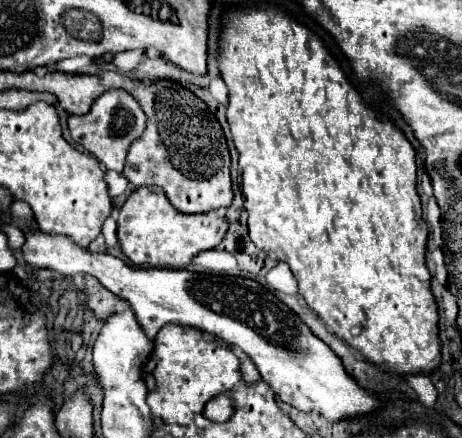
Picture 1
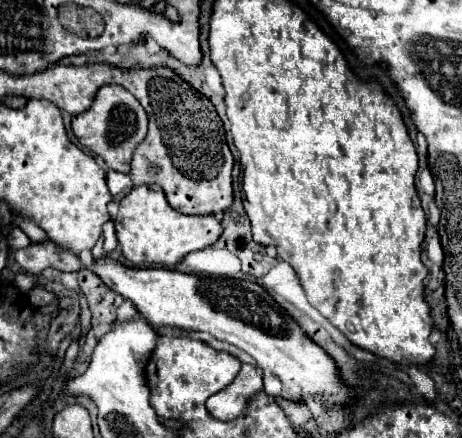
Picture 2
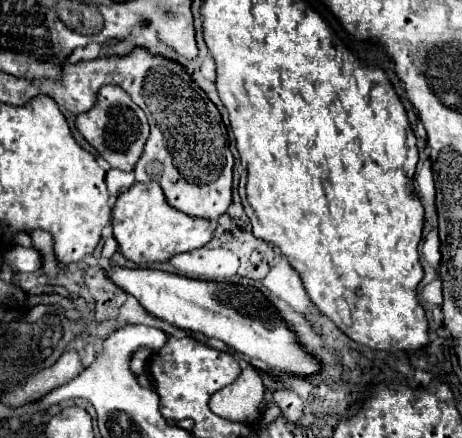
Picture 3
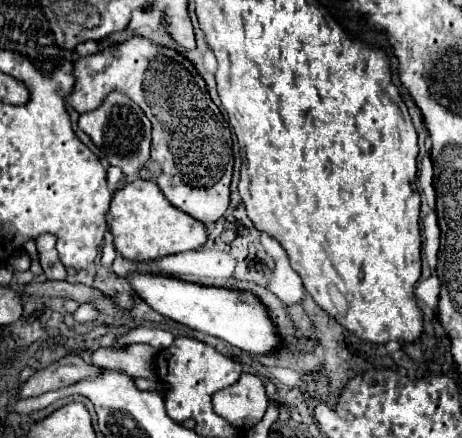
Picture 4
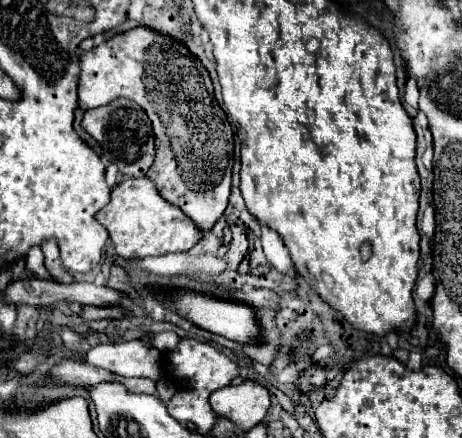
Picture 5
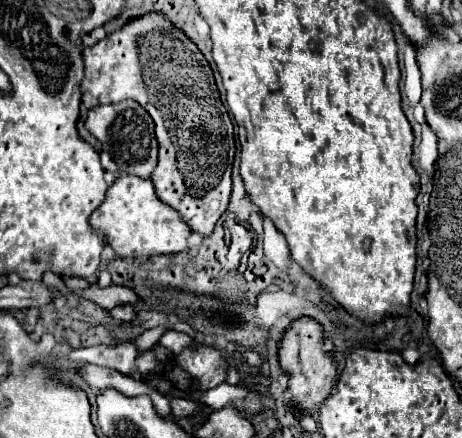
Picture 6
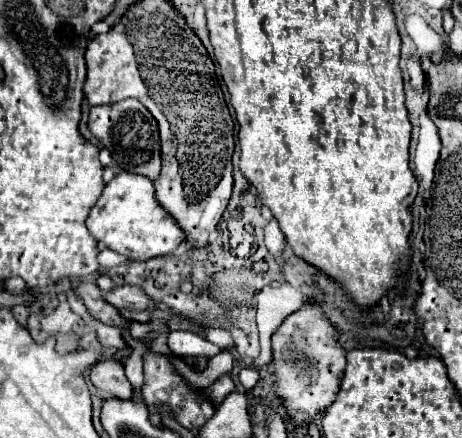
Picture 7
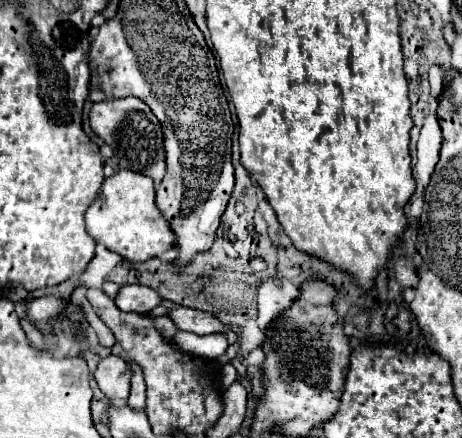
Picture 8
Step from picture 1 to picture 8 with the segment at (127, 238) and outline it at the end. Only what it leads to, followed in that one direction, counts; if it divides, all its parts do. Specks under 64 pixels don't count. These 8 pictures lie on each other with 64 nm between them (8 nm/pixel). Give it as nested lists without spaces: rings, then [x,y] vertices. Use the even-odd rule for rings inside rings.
[[[118,170],[104,180],[100,196],[86,212],[86,230],[94,240],[102,242],[108,250],[120,254],[130,262],[144,262],[156,258],[160,252],[174,248],[176,238],[154,202],[154,184],[150,176],[142,176],[130,170]]]

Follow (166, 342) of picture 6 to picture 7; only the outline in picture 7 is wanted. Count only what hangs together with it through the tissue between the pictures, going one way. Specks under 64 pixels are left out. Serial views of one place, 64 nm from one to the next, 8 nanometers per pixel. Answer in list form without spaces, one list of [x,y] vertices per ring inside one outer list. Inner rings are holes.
[[[176,330],[176,332],[168,332],[168,348],[174,352],[174,356],[216,356],[220,352],[220,348],[204,338],[200,338],[194,332],[188,330]]]

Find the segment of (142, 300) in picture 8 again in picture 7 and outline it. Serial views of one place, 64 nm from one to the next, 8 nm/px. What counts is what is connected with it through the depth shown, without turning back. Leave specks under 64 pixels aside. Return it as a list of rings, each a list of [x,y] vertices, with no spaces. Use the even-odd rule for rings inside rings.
[[[114,286],[110,292],[104,292],[102,296],[114,308],[146,310],[152,304],[152,300],[142,292],[142,288],[136,288],[136,286]]]

